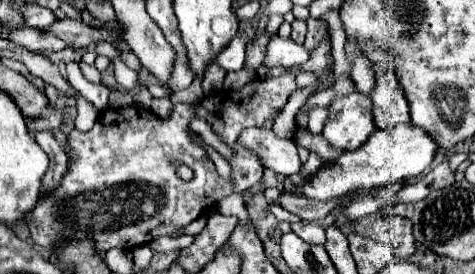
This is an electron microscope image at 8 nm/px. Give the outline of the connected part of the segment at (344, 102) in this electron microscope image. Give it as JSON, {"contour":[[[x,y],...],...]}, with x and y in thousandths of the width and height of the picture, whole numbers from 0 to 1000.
{"contour":[[[741,336],[707,358],[695,380],[695,431],[678,496],[691,511],[691,526],[699,526],[699,540],[745,547],[749,533],[766,526],[787,474],[792,453],[783,445],[783,365],[766,343]]]}

